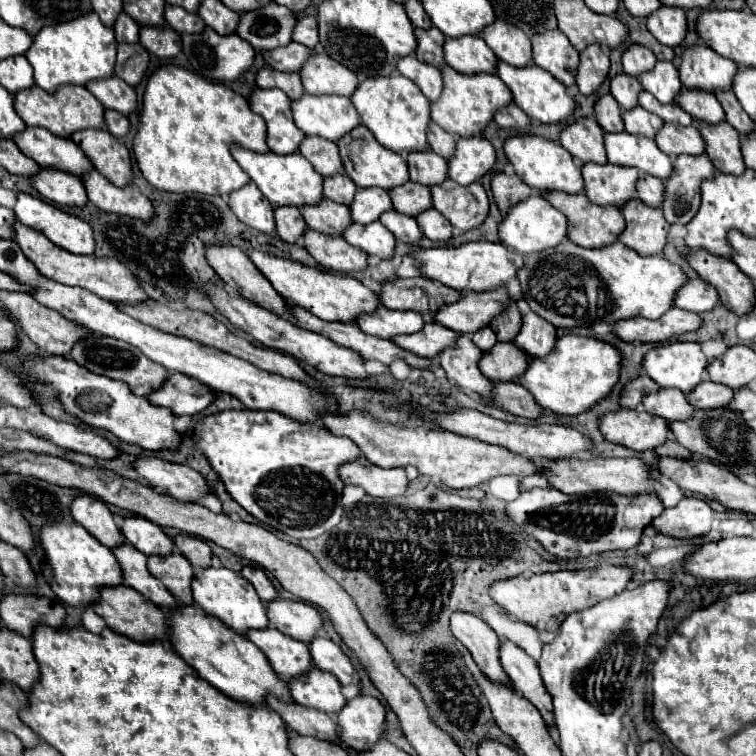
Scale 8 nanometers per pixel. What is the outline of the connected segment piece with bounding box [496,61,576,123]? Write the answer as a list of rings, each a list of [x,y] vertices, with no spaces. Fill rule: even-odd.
[[[498,61],[498,73],[496,73],[506,87],[512,93],[512,101],[532,119],[540,121],[540,123],[556,123],[556,121],[564,121],[576,107],[574,99],[566,93],[566,87],[560,81],[554,81],[554,77],[550,77],[550,73],[546,73],[542,67],[538,65],[526,65],[526,67],[512,67],[504,61]]]

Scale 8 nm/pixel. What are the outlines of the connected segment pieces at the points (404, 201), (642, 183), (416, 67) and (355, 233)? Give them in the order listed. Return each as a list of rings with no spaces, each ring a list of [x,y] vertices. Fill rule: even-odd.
[[[408,181],[406,185],[400,185],[398,189],[390,189],[388,193],[390,193],[394,209],[404,215],[410,215],[410,217],[416,217],[418,213],[432,207],[430,189],[426,185]]]
[[[642,175],[638,179],[638,199],[644,201],[646,205],[650,205],[650,207],[662,205],[662,199],[664,199],[662,179],[650,177],[650,175]]]
[[[406,55],[406,57],[402,57],[402,61],[398,61],[398,73],[404,75],[406,79],[414,81],[430,101],[436,101],[440,97],[442,75],[436,67],[418,61],[414,55]]]
[[[374,221],[370,225],[352,223],[350,227],[346,227],[342,237],[350,245],[360,247],[362,251],[366,251],[370,255],[378,255],[380,259],[390,259],[394,253],[396,239],[380,221]]]

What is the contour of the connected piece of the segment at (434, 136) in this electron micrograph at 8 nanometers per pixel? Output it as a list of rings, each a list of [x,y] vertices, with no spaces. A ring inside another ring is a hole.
[[[430,123],[430,149],[432,149],[434,153],[438,153],[438,155],[442,155],[444,159],[448,159],[448,157],[452,157],[452,153],[454,153],[454,143],[456,143],[454,135],[444,133],[438,125]]]

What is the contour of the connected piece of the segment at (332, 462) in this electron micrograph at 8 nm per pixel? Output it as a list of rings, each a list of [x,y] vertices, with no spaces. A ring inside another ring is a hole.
[[[244,409],[244,411],[224,411],[224,413],[218,413],[218,415],[210,415],[206,419],[202,419],[196,427],[196,433],[194,433],[194,441],[196,441],[196,447],[208,457],[212,469],[220,475],[222,483],[226,485],[228,493],[250,513],[254,515],[258,521],[262,521],[264,525],[270,525],[272,529],[276,531],[282,531],[284,535],[290,535],[294,539],[308,539],[308,537],[318,537],[326,531],[330,531],[332,527],[338,525],[340,517],[342,517],[342,503],[340,503],[340,497],[342,497],[342,491],[344,491],[344,481],[340,479],[338,475],[338,467],[344,465],[344,463],[350,463],[350,461],[356,461],[362,457],[358,445],[354,445],[354,441],[350,441],[348,437],[334,437],[322,423],[316,423],[316,421],[310,421],[310,423],[302,423],[302,421],[296,421],[292,417],[286,417],[278,411],[250,411],[250,409]]]

